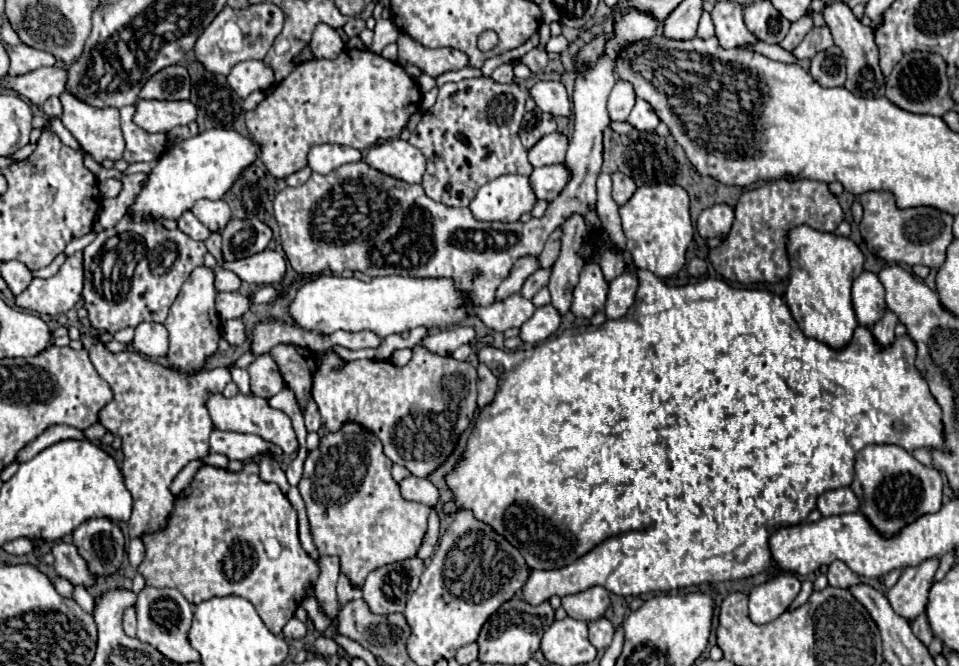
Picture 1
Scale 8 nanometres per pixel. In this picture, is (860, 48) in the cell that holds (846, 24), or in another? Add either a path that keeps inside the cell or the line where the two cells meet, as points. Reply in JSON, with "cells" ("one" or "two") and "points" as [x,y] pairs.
{"cells":"one","points":[[858,48]]}

